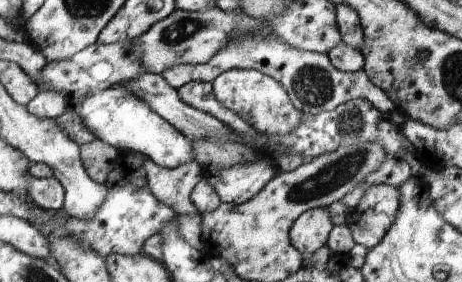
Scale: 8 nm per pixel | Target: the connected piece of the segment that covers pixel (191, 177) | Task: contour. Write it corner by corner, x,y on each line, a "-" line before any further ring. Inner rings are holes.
141,155
142,166
148,179
147,187
161,201
172,206
177,216
195,215
198,209
193,205
190,195
193,188
206,176
196,160
182,163
176,168
159,167
150,157

